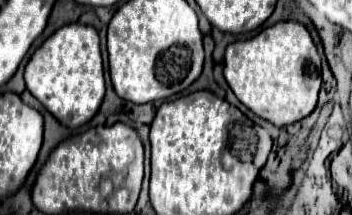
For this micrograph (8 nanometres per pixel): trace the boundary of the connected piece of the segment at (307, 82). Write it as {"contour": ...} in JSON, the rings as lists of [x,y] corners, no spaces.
{"contour":[[[278,22],[250,40],[232,42],[224,56],[224,78],[236,98],[256,116],[282,128],[306,118],[318,102],[322,84],[320,56],[300,22]]]}

